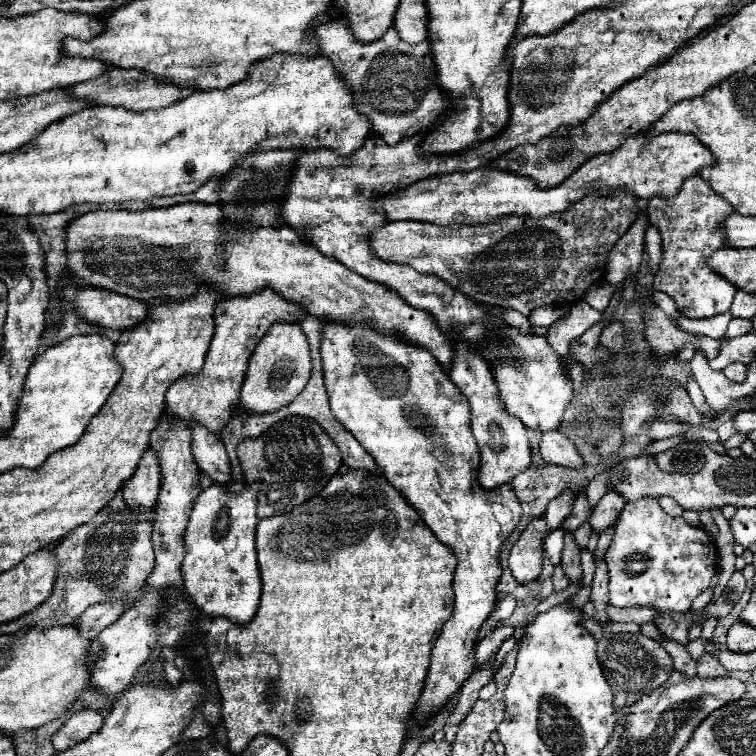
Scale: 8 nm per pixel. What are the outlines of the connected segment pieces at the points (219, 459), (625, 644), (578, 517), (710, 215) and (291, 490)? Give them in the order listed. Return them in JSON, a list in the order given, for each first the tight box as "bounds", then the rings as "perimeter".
[{"bounds":[191,422,231,484],"perimeter":[[[191,422],[191,436],[191,448],[199,470],[213,482],[227,484],[231,468],[221,438],[217,434],[211,434],[205,426],[199,426],[199,422]]]},{"bounds":[597,632,673,708],"perimeter":[[[621,632],[621,634],[613,634],[611,638],[599,640],[597,658],[601,662],[605,680],[613,690],[615,708],[629,706],[637,702],[643,694],[649,694],[651,690],[663,686],[669,674],[673,672],[673,660],[665,652],[665,648],[655,640],[633,632]]]},{"bounds":[563,490,593,530],"perimeter":[[[581,490],[577,494],[575,504],[573,504],[573,512],[563,522],[563,528],[575,530],[579,524],[583,524],[583,522],[587,522],[591,518],[591,512],[593,512],[593,508],[587,506],[587,494],[585,494],[585,490]]]},{"bounds":[647,176,737,318],"perimeter":[[[691,176],[683,182],[677,196],[651,198],[647,212],[651,224],[659,228],[663,238],[663,260],[653,280],[655,290],[669,294],[677,302],[679,312],[683,312],[687,318],[709,318],[727,312],[737,290],[725,278],[719,278],[719,274],[707,266],[705,258],[715,250],[727,248],[727,242],[723,242],[723,230],[719,230],[719,226],[723,226],[723,218],[727,218],[727,214],[735,212],[731,210],[729,202],[719,198],[703,178]]]},{"bounds":[237,418,341,518],"perimeter":[[[285,418],[257,438],[245,438],[237,446],[237,456],[247,482],[261,480],[265,488],[257,496],[257,516],[269,518],[291,512],[295,506],[313,498],[327,480],[339,470],[341,454],[327,432],[311,418]]]}]

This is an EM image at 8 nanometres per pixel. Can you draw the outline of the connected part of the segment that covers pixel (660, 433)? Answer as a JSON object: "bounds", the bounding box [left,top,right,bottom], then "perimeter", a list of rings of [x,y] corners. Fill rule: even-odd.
{"bounds":[649,420,683,440],"perimeter":[[[655,420],[651,422],[649,428],[649,438],[659,440],[659,438],[669,438],[669,436],[679,436],[683,432],[683,424],[681,422],[667,422],[667,420]]]}

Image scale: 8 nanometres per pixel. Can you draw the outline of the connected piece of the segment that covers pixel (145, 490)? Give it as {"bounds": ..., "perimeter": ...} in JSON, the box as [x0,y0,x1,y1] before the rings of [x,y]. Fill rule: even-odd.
{"bounds":[121,450,161,514],"perimeter":[[[145,450],[135,474],[123,482],[121,492],[127,506],[131,506],[135,512],[147,514],[147,510],[151,510],[157,502],[159,484],[161,484],[161,470],[157,456],[151,450]]]}

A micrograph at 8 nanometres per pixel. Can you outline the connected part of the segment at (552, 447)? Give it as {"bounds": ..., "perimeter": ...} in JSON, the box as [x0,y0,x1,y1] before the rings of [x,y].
{"bounds":[539,430,585,470],"perimeter":[[[557,430],[541,436],[539,452],[541,452],[543,460],[549,462],[549,464],[559,464],[559,466],[571,468],[571,470],[585,468],[585,460],[577,452],[575,444],[567,436],[559,434]]]}

